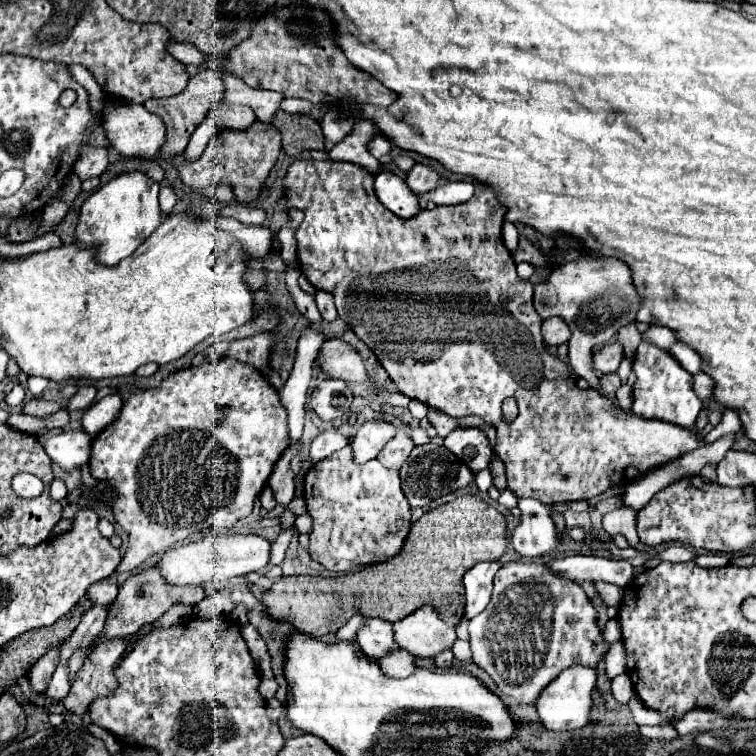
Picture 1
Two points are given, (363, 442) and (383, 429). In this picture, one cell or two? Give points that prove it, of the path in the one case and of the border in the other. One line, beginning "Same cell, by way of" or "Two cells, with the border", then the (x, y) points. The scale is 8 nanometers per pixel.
Same cell, by way of (367, 446)

